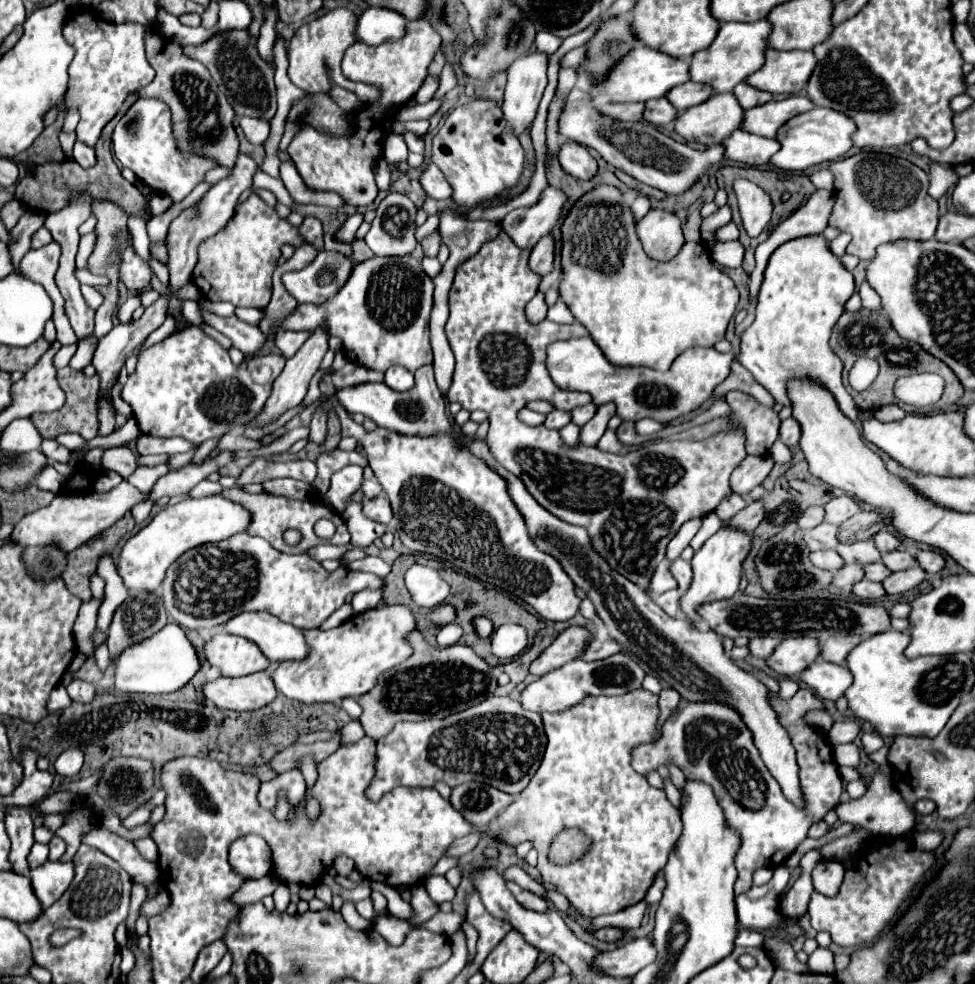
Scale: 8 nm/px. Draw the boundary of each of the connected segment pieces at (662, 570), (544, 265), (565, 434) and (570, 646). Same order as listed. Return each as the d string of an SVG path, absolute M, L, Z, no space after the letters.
M662 561L662 563L656 567L656 571L654 571L652 579L650 579L650 591L656 593L656 595L666 593L668 589L674 589L674 587L676 587L676 581L672 579L672 575L668 575L668 563L670 563L670 561Z
M544 235L532 249L530 255L530 267L538 271L538 275L546 275L554 267L554 235Z
M570 423L570 425L566 425L566 427L560 431L560 437L562 437L562 441L568 443L568 445L578 445L578 431L580 431L580 427L574 425L574 423Z
M568 627L564 629L554 641L550 647L546 647L532 663L530 663L530 673L540 677L544 675L546 671L552 671L554 667L562 667L564 663L572 661L578 653L580 653L580 647L584 647L584 643L588 641L588 631L584 627Z

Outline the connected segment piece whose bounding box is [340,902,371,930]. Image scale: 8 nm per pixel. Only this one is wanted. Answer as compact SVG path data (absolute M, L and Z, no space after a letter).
M344 902L340 912L348 926L355 930L366 930L371 927L371 923L358 914L354 903Z

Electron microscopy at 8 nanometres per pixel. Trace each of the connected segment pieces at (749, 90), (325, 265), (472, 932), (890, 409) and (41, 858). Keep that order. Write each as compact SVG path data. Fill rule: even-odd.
M740 83L734 87L734 95L738 97L742 109L750 109L750 107L756 107L756 105L764 105L768 101L772 101L772 95L770 93L764 93L760 89L754 89L746 83Z
M320 251L304 269L284 273L282 283L298 303L324 303L346 283L350 269L352 263L348 257Z
M464 922L462 924L462 929L466 936L467 941L467 949L468 949L468 958L467 958L467 964L470 964L473 962L474 957L476 955L476 943L478 939L478 932L472 925L470 925L468 922Z
M884 405L880 409L874 411L874 417L878 417L880 421L896 421L896 419L902 419L906 413L898 407L898 405Z
M34 843L32 851L30 851L30 855L28 855L30 867L34 869L34 867L46 863L46 861L48 861L48 853L50 853L50 847L48 847L46 843Z

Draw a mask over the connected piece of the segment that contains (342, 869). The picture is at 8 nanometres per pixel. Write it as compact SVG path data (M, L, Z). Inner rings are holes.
M348 857L336 859L334 867L336 867L336 871L338 871L340 877L348 877L348 875L354 871L354 863L352 863L352 859L348 859Z

